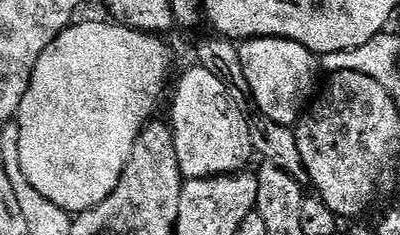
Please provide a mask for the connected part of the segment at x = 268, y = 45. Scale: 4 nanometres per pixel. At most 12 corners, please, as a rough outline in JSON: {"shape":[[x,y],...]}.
{"shape":[[283,37],[237,48],[241,80],[265,120],[296,125],[318,72]]}

